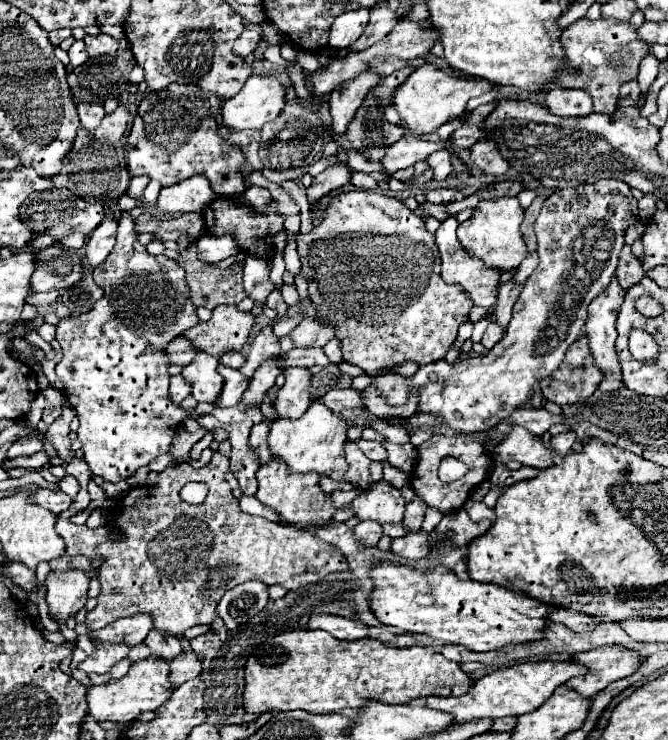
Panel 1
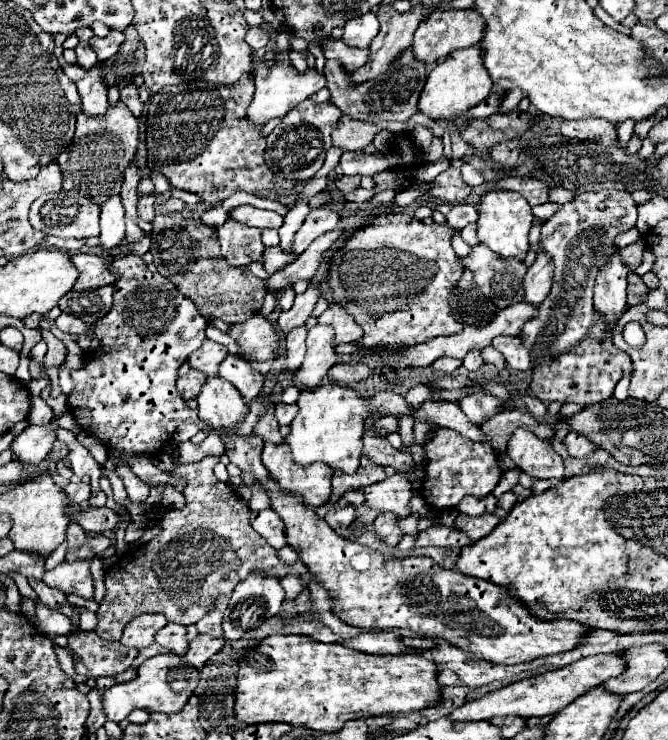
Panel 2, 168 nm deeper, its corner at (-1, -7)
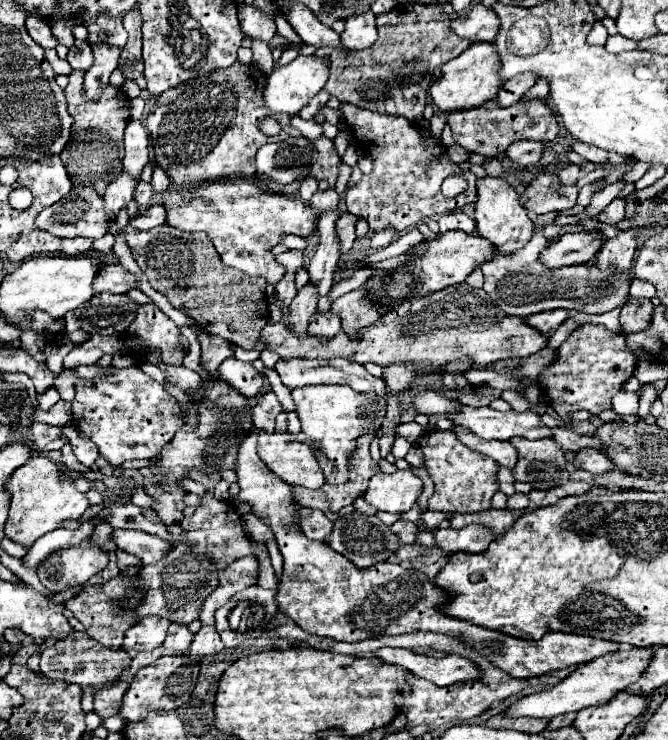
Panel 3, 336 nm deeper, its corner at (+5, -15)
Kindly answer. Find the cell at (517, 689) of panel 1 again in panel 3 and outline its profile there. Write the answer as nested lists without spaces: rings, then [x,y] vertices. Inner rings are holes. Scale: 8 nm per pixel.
[[[624,646],[612,654],[600,656],[598,660],[580,664],[570,676],[566,676],[562,682],[558,682],[552,688],[544,688],[542,692],[530,694],[514,702],[512,706],[506,708],[504,716],[506,718],[520,718],[520,716],[534,716],[534,718],[554,718],[566,712],[578,712],[588,706],[600,706],[608,702],[614,694],[622,692],[626,686],[638,680],[638,676],[644,672],[646,664],[650,664],[652,652],[648,648],[634,648],[634,646]]]

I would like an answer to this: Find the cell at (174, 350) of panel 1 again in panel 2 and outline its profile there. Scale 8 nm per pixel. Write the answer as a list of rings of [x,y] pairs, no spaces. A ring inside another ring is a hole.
[[[204,340],[204,344],[200,346],[200,350],[196,350],[188,362],[192,368],[208,374],[208,376],[216,376],[218,374],[218,366],[220,362],[228,356],[228,350],[224,348],[224,344],[212,342],[212,340]]]

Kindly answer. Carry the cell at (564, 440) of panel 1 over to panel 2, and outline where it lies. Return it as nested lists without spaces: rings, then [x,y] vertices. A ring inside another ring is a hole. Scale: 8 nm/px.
[[[570,432],[564,438],[564,444],[566,444],[566,448],[568,448],[572,458],[588,458],[596,450],[596,446],[592,442],[588,442],[586,438],[582,438],[578,432]]]

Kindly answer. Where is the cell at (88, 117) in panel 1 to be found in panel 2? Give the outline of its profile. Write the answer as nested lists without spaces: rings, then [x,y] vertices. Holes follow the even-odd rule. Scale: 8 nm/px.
[[[102,62],[88,70],[88,74],[78,82],[78,92],[82,98],[82,110],[88,116],[98,116],[108,110],[108,84],[104,84]]]

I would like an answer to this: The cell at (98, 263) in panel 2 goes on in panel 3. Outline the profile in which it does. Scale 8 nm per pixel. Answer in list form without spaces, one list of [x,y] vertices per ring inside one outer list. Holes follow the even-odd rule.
[[[102,264],[94,276],[94,292],[116,292],[116,294],[126,294],[130,288],[138,288],[136,278],[126,272],[120,264]]]

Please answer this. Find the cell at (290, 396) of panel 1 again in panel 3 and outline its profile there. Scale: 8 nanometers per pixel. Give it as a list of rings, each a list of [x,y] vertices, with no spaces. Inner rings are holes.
[[[326,312],[326,314],[314,314],[310,318],[310,328],[308,334],[316,338],[326,338],[332,340],[340,332],[340,318]]]

